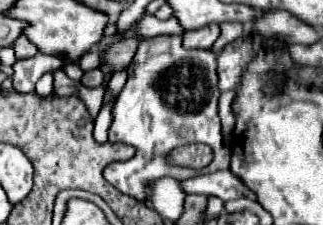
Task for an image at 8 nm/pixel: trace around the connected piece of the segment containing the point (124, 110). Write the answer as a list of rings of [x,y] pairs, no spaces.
[[[158,35],[152,39],[144,39],[138,45],[138,51],[128,67],[128,81],[122,89],[122,93],[116,99],[114,105],[114,121],[110,127],[110,141],[120,141],[126,145],[132,145],[136,149],[134,157],[128,161],[110,163],[104,169],[104,177],[110,185],[114,185],[120,193],[134,197],[138,201],[148,201],[148,185],[152,181],[158,181],[162,177],[174,177],[174,179],[188,179],[190,169],[170,165],[168,153],[176,147],[190,145],[190,143],[204,143],[212,149],[214,159],[210,165],[198,169],[198,175],[228,169],[230,163],[230,151],[222,145],[222,129],[220,129],[220,117],[218,117],[218,75],[216,75],[216,55],[206,49],[184,49],[180,35]]]

